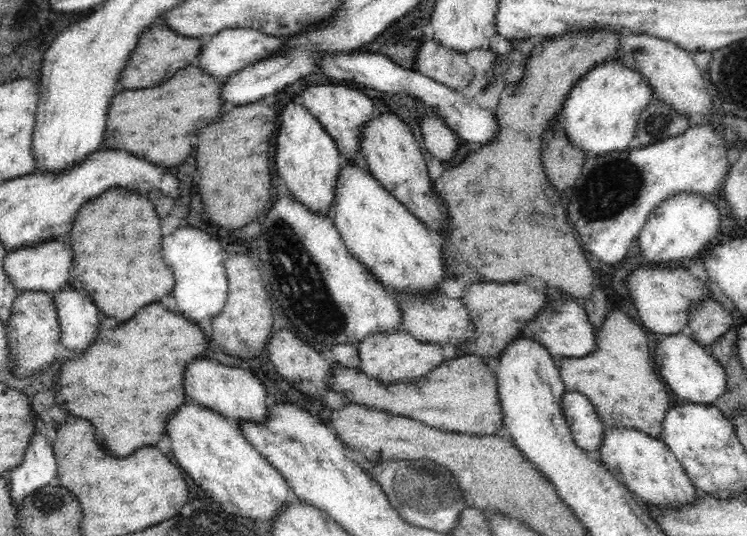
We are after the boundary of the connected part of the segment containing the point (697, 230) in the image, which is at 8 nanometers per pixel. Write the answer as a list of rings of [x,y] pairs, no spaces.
[[[676,191],[670,193],[662,204],[658,204],[647,214],[643,228],[639,231],[639,244],[644,260],[649,264],[663,266],[682,265],[682,260],[696,260],[698,253],[707,248],[716,238],[720,228],[718,206],[696,191]]]

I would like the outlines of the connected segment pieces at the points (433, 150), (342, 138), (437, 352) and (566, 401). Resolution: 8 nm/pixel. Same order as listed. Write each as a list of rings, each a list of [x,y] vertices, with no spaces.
[[[430,110],[436,111],[436,118],[434,120],[430,120],[428,116],[424,116],[422,118],[422,124],[420,124],[420,128],[422,128],[422,134],[424,134],[424,142],[426,142],[426,148],[428,148],[428,152],[436,158],[436,160],[440,160],[440,162],[448,162],[454,154],[456,154],[456,150],[458,150],[458,135],[456,132],[453,131],[452,125],[448,123],[442,117],[442,113],[438,110]]]
[[[348,81],[342,84],[330,84],[322,82],[318,86],[310,86],[302,92],[300,98],[304,98],[304,107],[313,113],[326,132],[336,140],[338,149],[344,153],[344,158],[348,161],[356,161],[356,154],[359,151],[359,126],[369,119],[376,110],[372,100],[364,92],[360,92],[361,87],[352,86]]]
[[[404,328],[386,330],[367,334],[366,338],[357,344],[336,344],[332,346],[332,360],[337,364],[358,368],[374,379],[385,384],[390,381],[416,381],[426,373],[434,370],[444,358],[442,347],[438,341],[422,341],[406,332]]]
[[[564,392],[562,412],[575,443],[596,456],[599,445],[602,444],[605,426],[598,418],[592,403],[580,392]]]

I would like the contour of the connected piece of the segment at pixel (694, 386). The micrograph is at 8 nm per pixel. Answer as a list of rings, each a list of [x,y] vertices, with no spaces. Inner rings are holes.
[[[687,331],[667,333],[660,338],[662,340],[658,342],[655,350],[658,375],[681,402],[700,401],[702,404],[711,405],[724,394],[727,382],[725,368],[700,341],[694,340]]]

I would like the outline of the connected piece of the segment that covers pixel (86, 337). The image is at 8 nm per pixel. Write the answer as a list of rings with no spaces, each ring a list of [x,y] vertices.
[[[70,286],[54,293],[53,297],[59,315],[61,344],[78,354],[90,344],[90,340],[95,340],[94,333],[99,332],[98,308],[90,296],[82,296]]]

